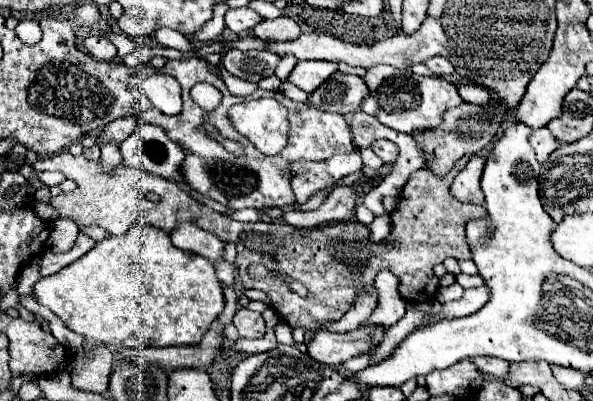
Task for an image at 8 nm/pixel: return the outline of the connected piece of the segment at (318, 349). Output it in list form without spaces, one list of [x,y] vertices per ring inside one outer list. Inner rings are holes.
[[[362,325],[360,329],[344,335],[316,331],[310,343],[306,343],[306,353],[320,363],[338,367],[350,357],[370,349],[372,345],[378,345],[384,333],[386,333],[386,327],[370,327],[370,325]]]

